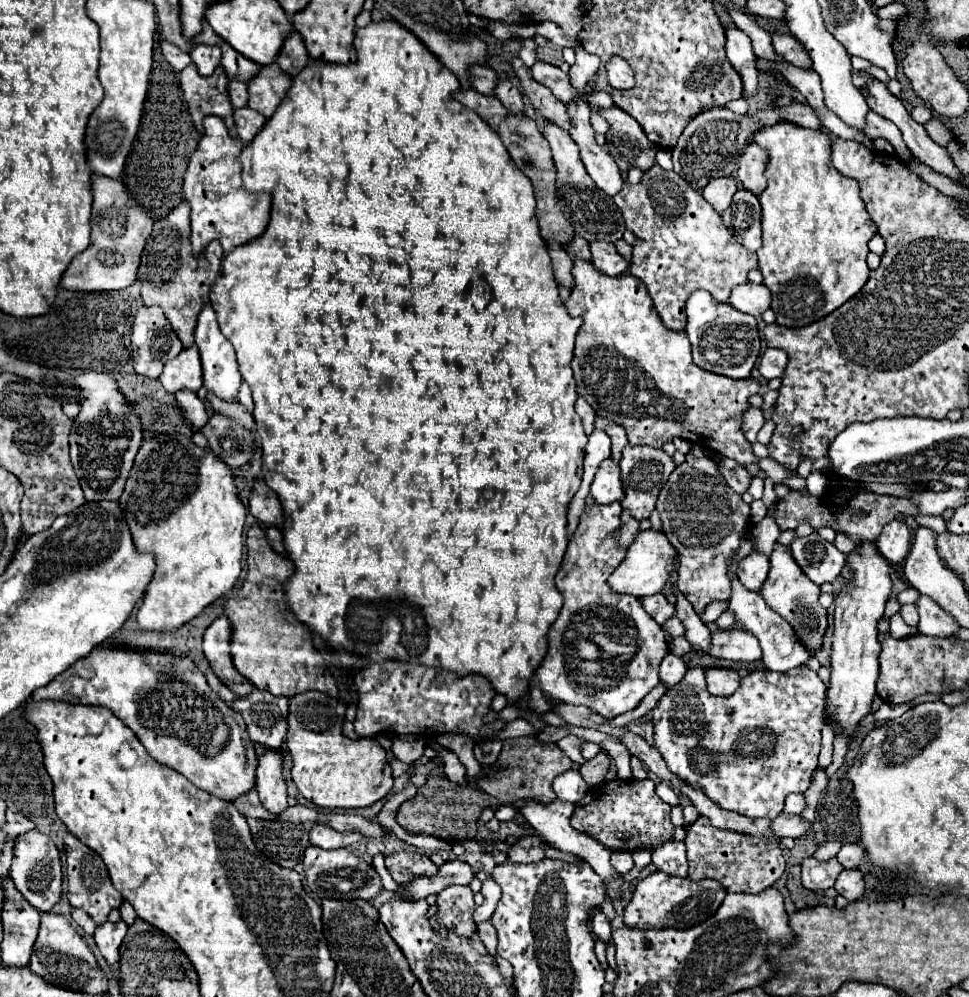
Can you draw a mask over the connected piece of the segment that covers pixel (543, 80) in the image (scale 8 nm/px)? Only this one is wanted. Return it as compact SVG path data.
M536 61L530 71L532 71L534 81L538 81L544 87L548 87L556 99L560 99L562 103L574 101L574 87L570 85L568 75L562 73L558 67L554 67L550 63Z

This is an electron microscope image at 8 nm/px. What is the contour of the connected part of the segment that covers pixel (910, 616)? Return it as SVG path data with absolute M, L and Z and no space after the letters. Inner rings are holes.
M902 605L900 615L902 615L902 619L906 621L906 625L910 625L910 627L918 627L919 615L918 611L914 609L914 605Z

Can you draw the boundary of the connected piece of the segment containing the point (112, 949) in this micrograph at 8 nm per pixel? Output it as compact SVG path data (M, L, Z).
M106 921L102 927L96 927L96 935L94 935L98 951L102 953L102 957L106 959L106 963L110 965L110 969L114 971L118 981L122 981L122 977L118 973L118 949L126 935L126 929L128 929L128 925L124 921L120 921L120 923Z

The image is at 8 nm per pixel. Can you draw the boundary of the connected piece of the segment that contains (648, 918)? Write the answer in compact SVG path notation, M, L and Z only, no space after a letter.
M656 871L636 883L632 901L624 911L624 923L634 929L690 929L716 913L726 897L726 889L712 879L692 881Z

